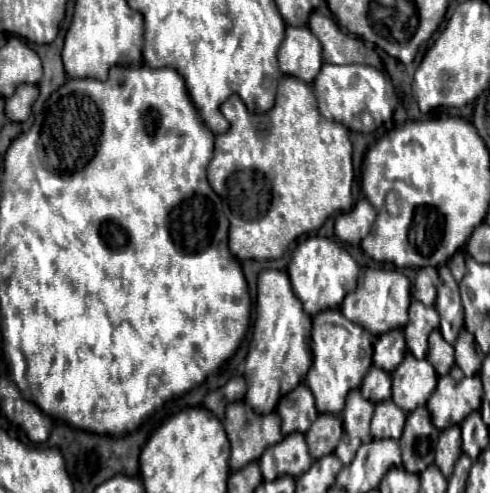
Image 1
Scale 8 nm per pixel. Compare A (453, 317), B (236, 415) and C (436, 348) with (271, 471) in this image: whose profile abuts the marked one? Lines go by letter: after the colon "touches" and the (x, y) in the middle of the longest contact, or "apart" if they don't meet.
A: apart
B: touches (269, 446)
C: apart

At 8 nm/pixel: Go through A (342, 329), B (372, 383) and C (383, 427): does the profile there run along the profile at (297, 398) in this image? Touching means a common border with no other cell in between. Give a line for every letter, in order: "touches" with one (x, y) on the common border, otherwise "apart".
A: touches (312, 396)
B: apart
C: apart

